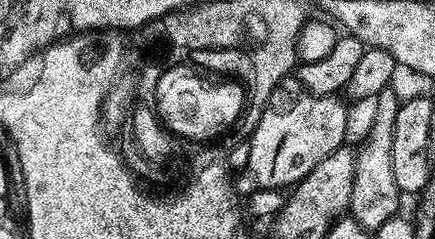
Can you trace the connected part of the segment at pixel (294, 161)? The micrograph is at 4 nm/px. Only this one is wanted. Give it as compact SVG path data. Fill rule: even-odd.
M277 86L273 88L267 104L263 105L260 121L256 129L250 133L250 158L248 159L247 171L252 172L255 182L262 188L287 189L295 186L304 179L322 158L334 154L334 150L345 147L344 135L348 132L348 108L340 101L339 95L315 96L303 86L288 88L289 86Z

